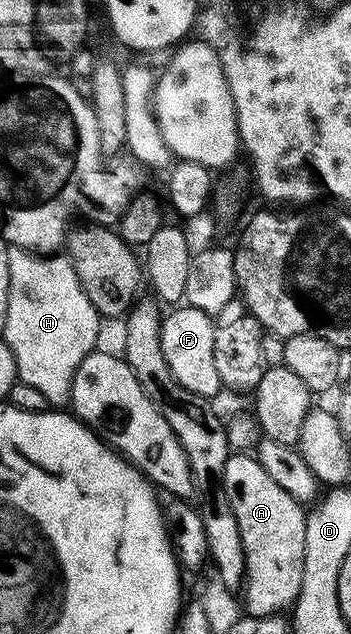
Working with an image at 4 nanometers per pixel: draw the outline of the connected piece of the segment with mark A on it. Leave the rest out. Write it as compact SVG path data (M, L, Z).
M249 452L230 453L223 484L227 500L237 517L239 536L245 549L245 580L243 583L243 610L250 618L271 618L282 613L281 609L292 607L297 601L303 584L303 540L305 539L306 507L297 502L283 488L275 484L256 457Z

